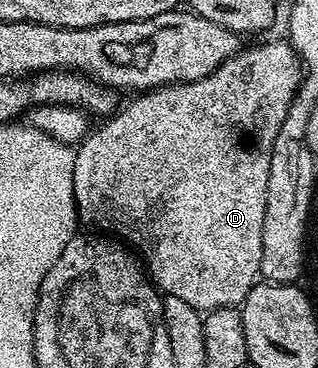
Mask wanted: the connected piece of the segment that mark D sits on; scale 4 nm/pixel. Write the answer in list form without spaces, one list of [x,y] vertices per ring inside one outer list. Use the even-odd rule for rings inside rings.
[[[288,40],[269,41],[266,45],[242,48],[203,79],[162,85],[160,89],[151,89],[134,96],[137,98],[130,105],[122,104],[116,113],[101,123],[98,129],[96,126],[85,140],[76,146],[73,190],[80,224],[94,225],[97,228],[94,230],[104,231],[106,234],[114,233],[109,235],[114,238],[122,237],[117,238],[122,242],[133,241],[132,248],[139,254],[148,276],[165,297],[184,299],[198,311],[240,306],[256,283],[263,259],[263,215],[267,207],[267,175],[271,171],[271,147],[275,143],[275,135],[279,135],[279,127],[283,127],[283,119],[287,119],[287,109],[291,107],[297,89],[301,86],[302,72],[301,58]]]

